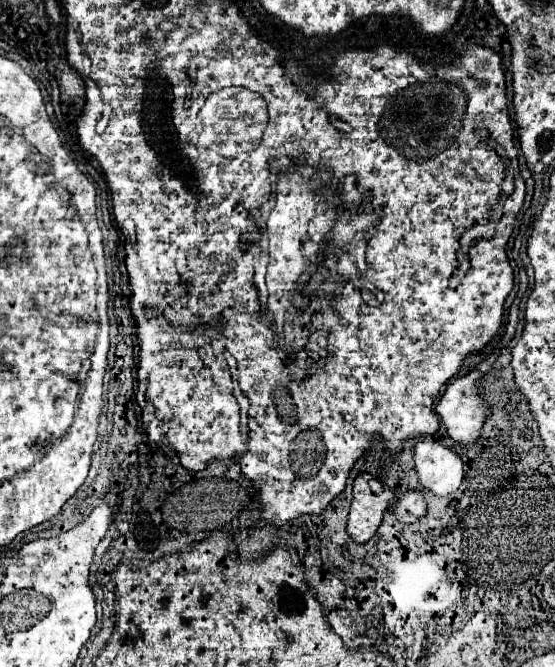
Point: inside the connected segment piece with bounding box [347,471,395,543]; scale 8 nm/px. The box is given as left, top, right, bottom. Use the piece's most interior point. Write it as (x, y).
(367, 509)

